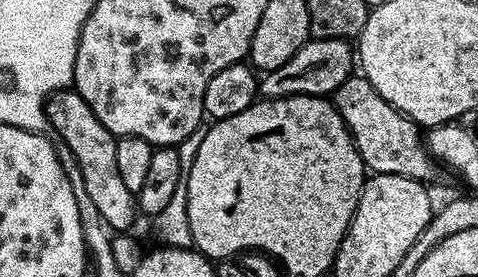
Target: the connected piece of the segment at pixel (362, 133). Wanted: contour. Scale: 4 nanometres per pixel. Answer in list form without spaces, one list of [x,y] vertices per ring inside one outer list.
[[[350,74],[331,94],[333,107],[353,135],[353,144],[366,169],[373,174],[399,174],[422,182],[437,176],[439,165],[425,145],[422,125],[393,108],[371,86],[363,74]]]

